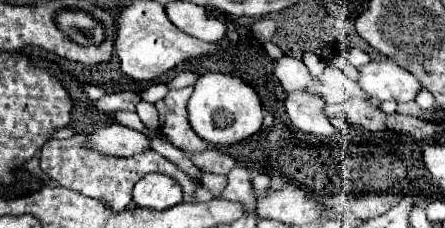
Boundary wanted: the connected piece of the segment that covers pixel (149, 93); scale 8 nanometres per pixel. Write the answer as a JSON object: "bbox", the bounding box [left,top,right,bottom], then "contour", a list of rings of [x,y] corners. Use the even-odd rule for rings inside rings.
{"bbox":[142,83,170,103],"contour":[[[154,83],[154,85],[150,85],[150,87],[142,93],[142,99],[144,99],[144,101],[150,101],[150,103],[156,103],[156,101],[164,99],[168,91],[170,91],[170,89],[168,89],[166,83]]]}

